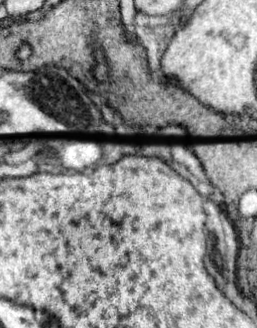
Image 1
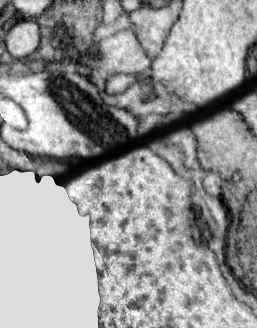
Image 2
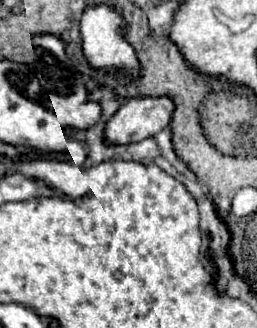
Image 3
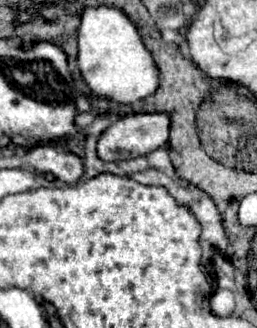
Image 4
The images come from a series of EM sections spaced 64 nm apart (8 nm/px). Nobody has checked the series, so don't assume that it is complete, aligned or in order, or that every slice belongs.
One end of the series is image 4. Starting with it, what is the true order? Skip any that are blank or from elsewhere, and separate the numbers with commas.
4, 3, 1, 2

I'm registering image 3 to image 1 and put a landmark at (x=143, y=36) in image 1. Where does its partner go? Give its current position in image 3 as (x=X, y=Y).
(x=140, y=8)

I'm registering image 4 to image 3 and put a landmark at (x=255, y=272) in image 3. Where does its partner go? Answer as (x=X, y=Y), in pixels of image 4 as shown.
(x=256, y=285)

